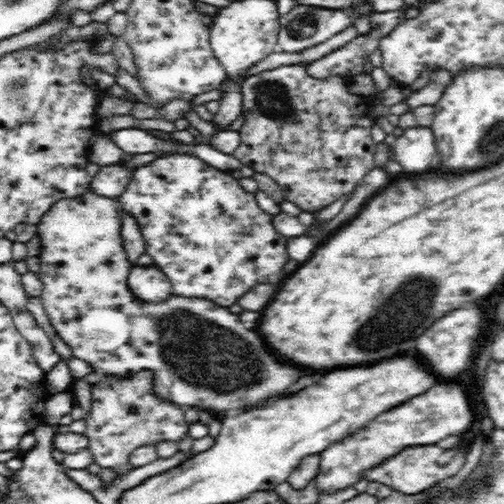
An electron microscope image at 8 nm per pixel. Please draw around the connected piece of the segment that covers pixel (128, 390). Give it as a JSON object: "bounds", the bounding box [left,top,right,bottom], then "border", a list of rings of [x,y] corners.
{"bounds":[86,370,188,477],"border":[[[150,370],[116,377],[106,373],[106,378],[91,385],[92,412],[86,416],[88,450],[94,462],[104,468],[112,468],[121,477],[130,469],[129,456],[144,444],[158,444],[164,440],[180,442],[188,436],[188,422],[184,419],[185,408],[157,396],[153,388],[154,372]]]}

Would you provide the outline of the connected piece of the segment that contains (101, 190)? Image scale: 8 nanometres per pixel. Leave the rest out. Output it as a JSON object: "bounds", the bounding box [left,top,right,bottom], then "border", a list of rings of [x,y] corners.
{"bounds":[89,160,134,197],"border":[[[126,160],[116,165],[102,166],[99,172],[91,178],[89,189],[100,196],[119,197],[128,186],[134,170],[126,167]]]}

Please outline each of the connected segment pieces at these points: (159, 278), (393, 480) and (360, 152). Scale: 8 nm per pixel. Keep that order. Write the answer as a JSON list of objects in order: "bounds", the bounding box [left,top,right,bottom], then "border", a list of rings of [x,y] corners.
[{"bounds":[126,265,174,303],"border":[[[155,265],[133,266],[126,280],[134,297],[148,303],[159,303],[174,295],[170,279]]]},{"bounds":[361,445,466,495],"border":[[[426,445],[422,447],[406,447],[400,454],[386,459],[384,463],[370,467],[361,478],[364,480],[380,482],[389,486],[392,490],[402,494],[415,495],[418,492],[434,486],[434,484],[458,474],[466,460],[466,451],[463,448],[444,450],[438,445]]]},{"bounds":[233,63,376,213],"border":[[[308,63],[284,65],[248,75],[241,82],[244,124],[237,131],[240,146],[233,155],[243,166],[273,178],[282,188],[284,200],[298,205],[303,211],[316,213],[344,194],[351,193],[364,175],[375,168],[376,147],[371,134],[375,122],[368,116],[372,99],[350,93],[349,78],[330,75],[317,79],[308,75],[306,68]]]}]

